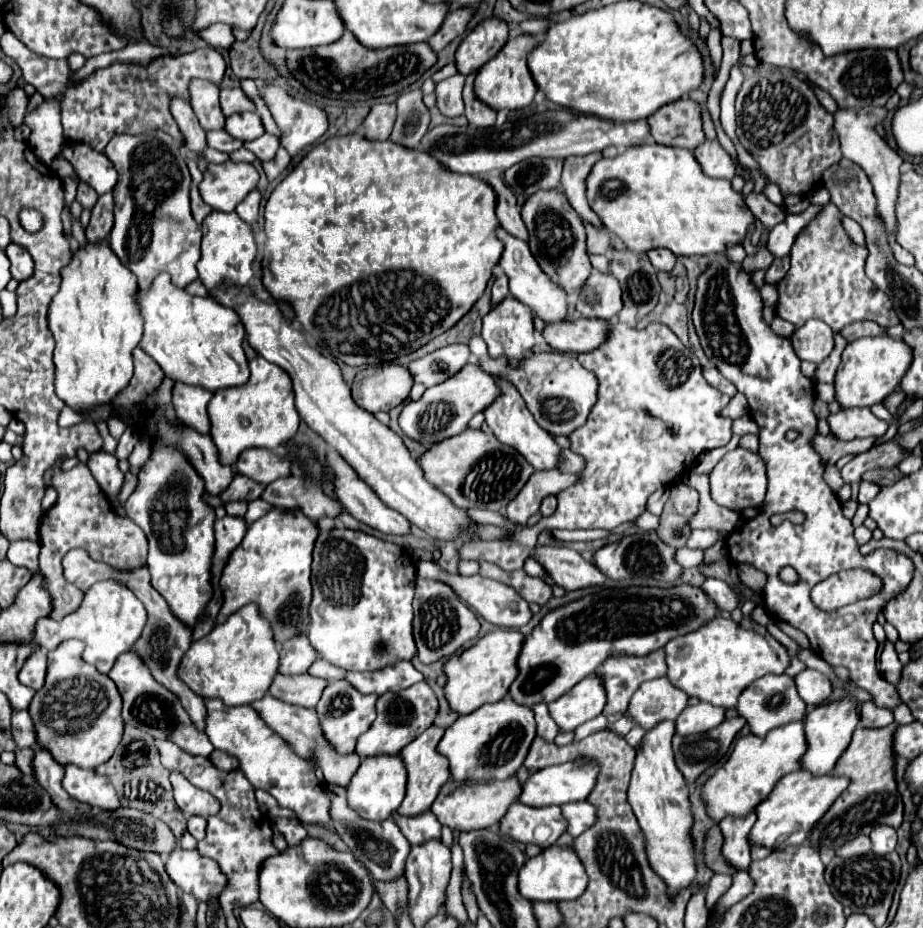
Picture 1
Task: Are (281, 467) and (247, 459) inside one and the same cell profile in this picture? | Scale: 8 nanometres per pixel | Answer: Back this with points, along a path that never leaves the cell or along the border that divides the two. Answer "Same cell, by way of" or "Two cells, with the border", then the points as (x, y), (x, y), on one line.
Same cell, by way of (251, 457)

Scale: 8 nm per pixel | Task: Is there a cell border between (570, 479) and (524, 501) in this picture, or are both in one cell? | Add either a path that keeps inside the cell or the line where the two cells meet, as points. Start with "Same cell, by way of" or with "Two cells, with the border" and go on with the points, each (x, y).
Same cell, by way of (530, 490)

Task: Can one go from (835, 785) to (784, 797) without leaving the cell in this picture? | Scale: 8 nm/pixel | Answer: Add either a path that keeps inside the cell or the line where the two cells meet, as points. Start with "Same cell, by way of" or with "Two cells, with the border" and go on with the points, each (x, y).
Same cell, by way of (818, 786), (801, 796)

